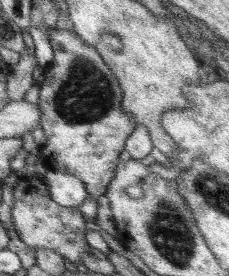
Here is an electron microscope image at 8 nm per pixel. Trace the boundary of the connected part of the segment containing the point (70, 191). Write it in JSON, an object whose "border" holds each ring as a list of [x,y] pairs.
{"border":[[[46,169],[44,179],[51,198],[62,207],[81,206],[88,196],[85,183],[70,174]]]}

